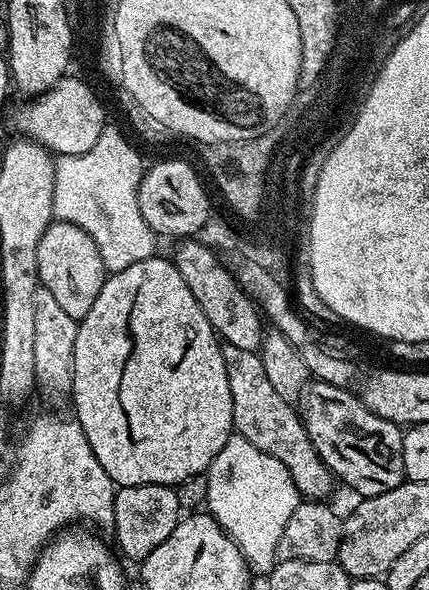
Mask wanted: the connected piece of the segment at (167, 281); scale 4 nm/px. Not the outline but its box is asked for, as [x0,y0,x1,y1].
[74,255,235,487]

